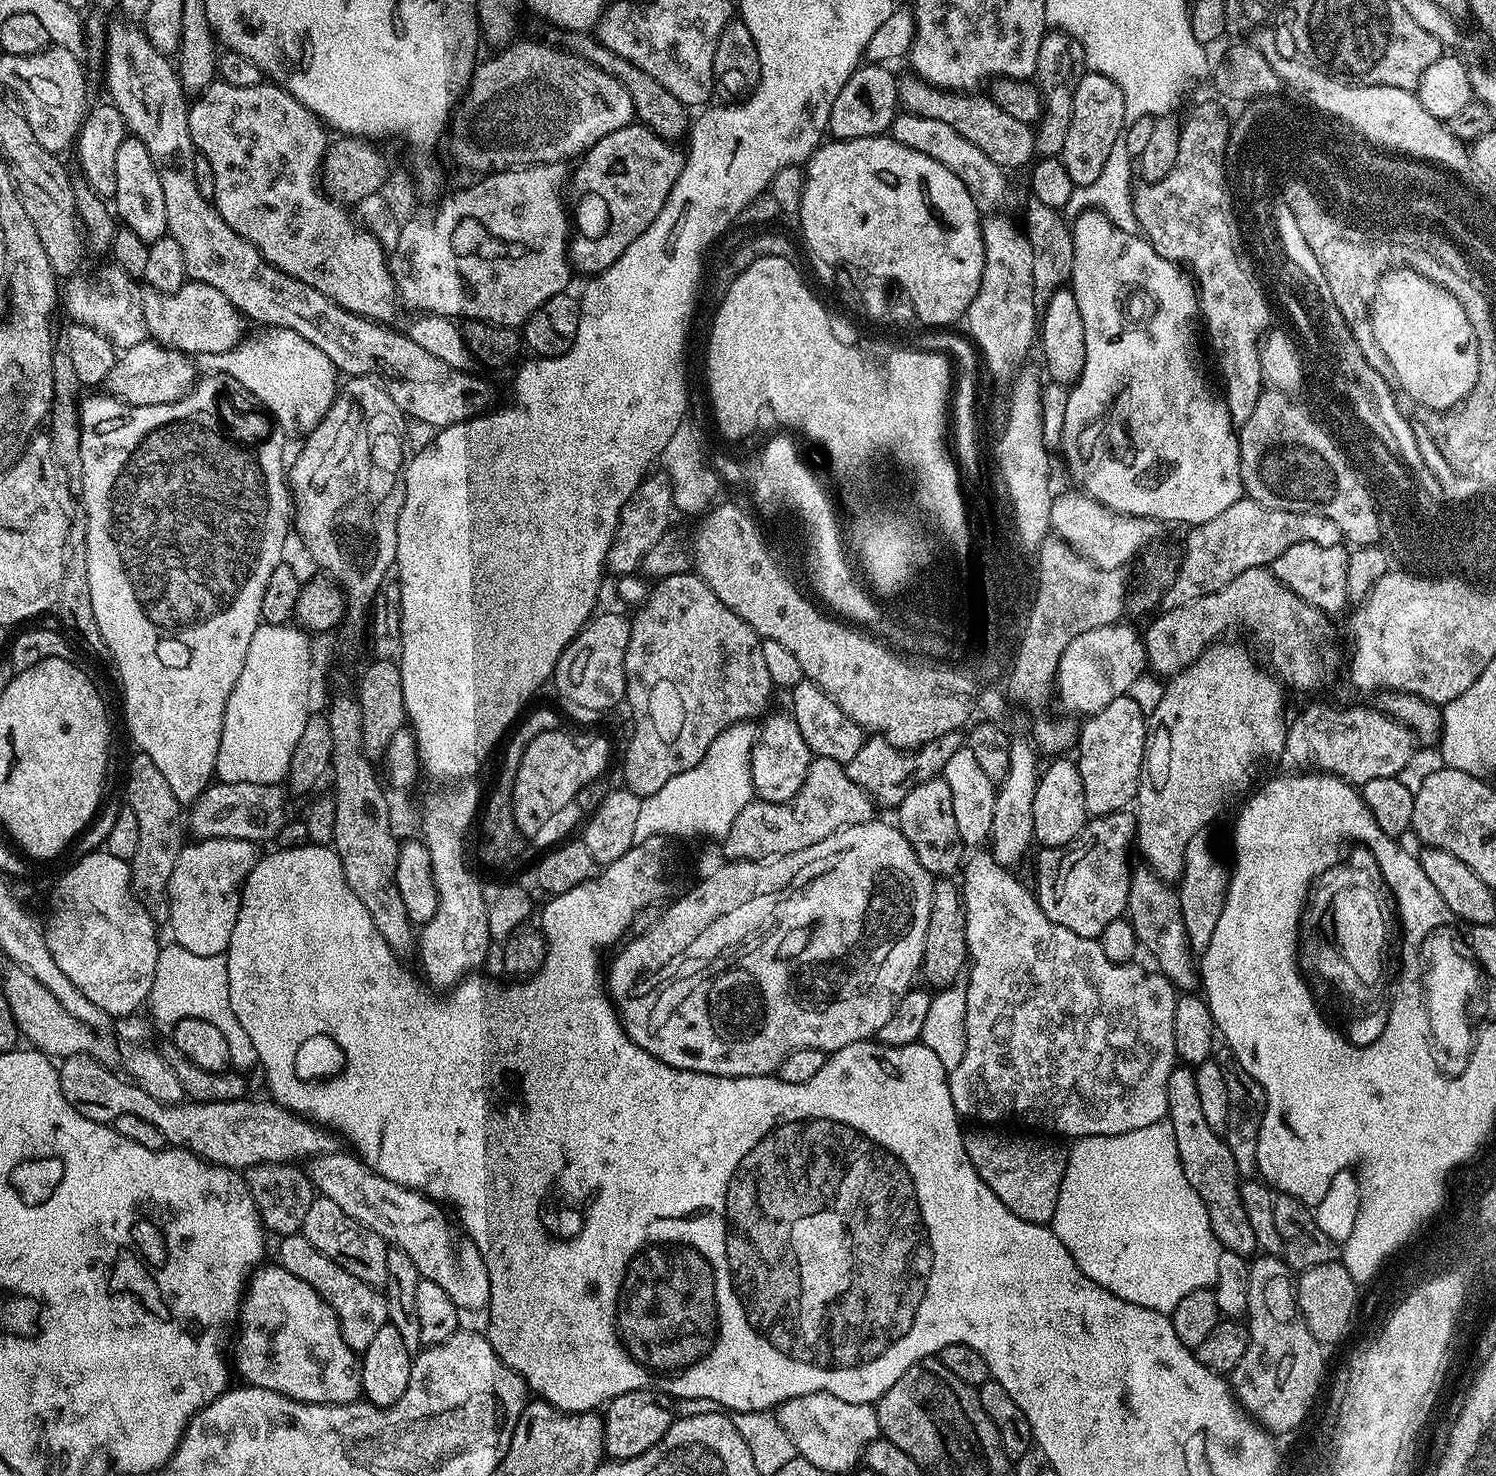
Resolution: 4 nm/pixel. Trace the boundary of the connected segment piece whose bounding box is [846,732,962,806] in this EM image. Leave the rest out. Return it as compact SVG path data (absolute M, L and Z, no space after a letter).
M947 732L920 745L905 750L895 748L885 736L869 735L862 747L847 762L848 776L862 790L866 790L877 805L898 806L915 784L923 784L931 776L939 776L950 756L962 746L960 732Z

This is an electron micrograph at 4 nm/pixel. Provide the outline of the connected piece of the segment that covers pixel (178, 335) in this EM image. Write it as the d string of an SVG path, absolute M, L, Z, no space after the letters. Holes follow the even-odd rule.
M189 279L178 290L159 292L148 286L143 289L148 335L161 344L171 345L187 354L194 352L221 352L227 354L245 335L245 317L226 298L224 289ZM244 332L244 333L243 333Z

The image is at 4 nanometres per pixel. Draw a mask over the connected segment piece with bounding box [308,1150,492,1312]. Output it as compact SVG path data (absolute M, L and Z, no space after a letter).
M343 1150L313 1157L308 1164L308 1173L321 1195L338 1203L346 1214L374 1229L399 1251L408 1253L421 1277L442 1286L461 1311L483 1311L487 1307L492 1280L484 1255L472 1242L458 1252L452 1228L437 1201L415 1189L390 1182L360 1157Z

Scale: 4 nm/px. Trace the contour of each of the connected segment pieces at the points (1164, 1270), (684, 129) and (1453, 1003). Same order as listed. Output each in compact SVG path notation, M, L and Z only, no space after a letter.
M1167 1119L1159 1120L1156 1124L1147 1124L1141 1128L1123 1132L1120 1135L1110 1136L1083 1136L1075 1141L1076 1146L1067 1153L1068 1165L1062 1178L1062 1186L1058 1194L1058 1206L1054 1210L1054 1218L1050 1227L1070 1250L1074 1262L1094 1282L1100 1286L1118 1294L1120 1298L1127 1301L1146 1306L1152 1310L1158 1310L1165 1314L1171 1314L1182 1302L1186 1294L1192 1294L1194 1290L1212 1288L1218 1278L1218 1258L1221 1251L1220 1239L1214 1234L1210 1214L1202 1202L1202 1198L1190 1186L1190 1182L1184 1173L1182 1162L1178 1158L1178 1142L1174 1142L1174 1126L1168 1123Z
M570 32L563 38L565 40L562 41L562 44L567 51L572 52L575 56L581 56L586 62L590 62L602 70L606 70L606 74L618 78L628 87L636 110L635 119L639 123L654 130L654 134L658 134L664 140L676 142L679 141L679 136L680 139L687 137L690 131L689 109L682 102L678 102L678 98L674 98L674 94L670 94L670 90L666 90L666 86L662 86L662 82L650 78L650 74L646 74L646 70L642 70L626 58L614 54L614 50L601 44L595 35L586 32Z
M1451 925L1435 928L1421 944L1421 959L1424 961L1422 983L1425 987L1428 1028L1435 1032L1443 1050L1464 1050L1473 1040L1473 1027L1466 1016L1470 994L1480 986L1480 971L1471 957L1463 935Z

